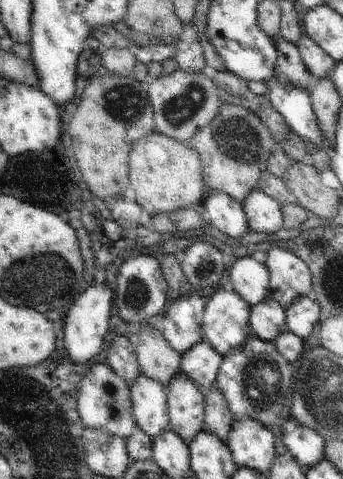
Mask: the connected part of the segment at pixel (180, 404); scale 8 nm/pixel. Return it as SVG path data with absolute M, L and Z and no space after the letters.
M181 370L168 383L166 393L169 427L182 437L186 445L190 445L205 427L205 394Z

